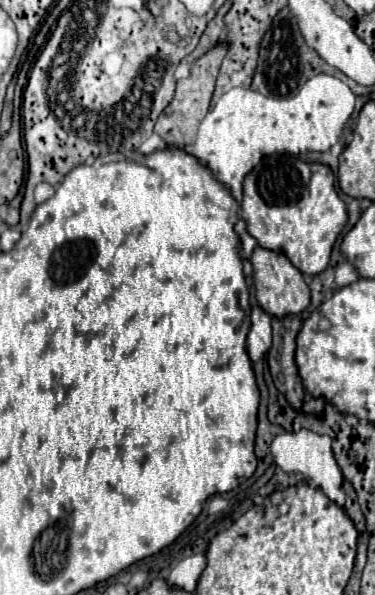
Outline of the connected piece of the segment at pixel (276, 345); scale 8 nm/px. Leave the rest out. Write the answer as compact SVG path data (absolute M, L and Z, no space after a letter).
M288 316L284 320L272 320L272 348L268 352L268 366L276 388L300 410L304 400L304 386L296 370L294 352L296 336L300 332L300 316Z

